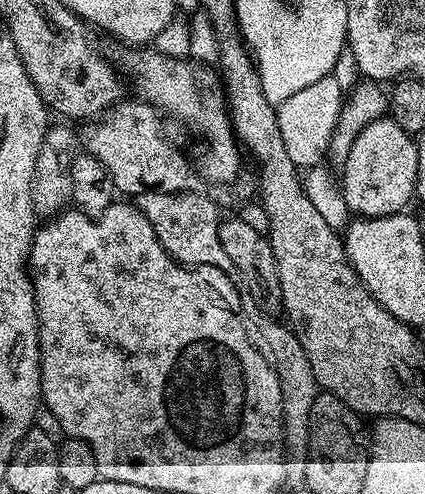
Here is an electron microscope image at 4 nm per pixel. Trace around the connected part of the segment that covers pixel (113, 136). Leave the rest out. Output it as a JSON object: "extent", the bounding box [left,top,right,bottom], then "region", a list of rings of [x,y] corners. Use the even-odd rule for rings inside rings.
{"extent":[80,99,200,195],"region":[[[123,99],[109,110],[105,119],[87,124],[80,141],[85,152],[90,153],[108,171],[114,180],[114,188],[119,194],[134,193],[141,195],[151,191],[160,193],[184,193],[195,188],[200,181],[195,166],[182,154],[178,145],[173,145],[162,130],[163,118],[153,105],[147,105],[141,99]],[[107,120],[107,121],[106,121]],[[162,120],[162,121],[161,121]]]}

